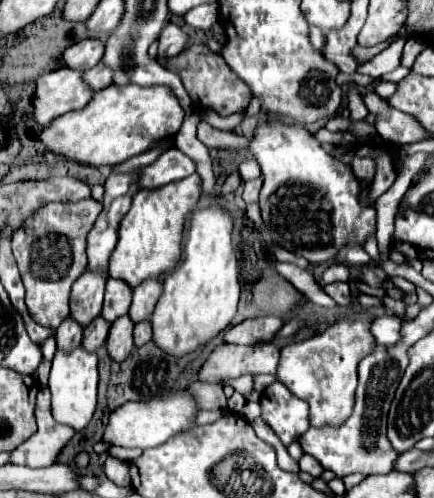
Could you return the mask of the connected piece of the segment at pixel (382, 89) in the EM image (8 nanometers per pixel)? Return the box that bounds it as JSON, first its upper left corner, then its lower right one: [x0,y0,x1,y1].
[374,81,398,98]

